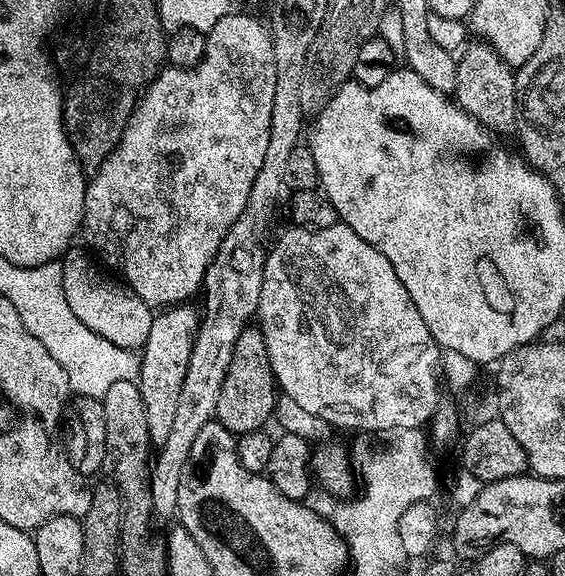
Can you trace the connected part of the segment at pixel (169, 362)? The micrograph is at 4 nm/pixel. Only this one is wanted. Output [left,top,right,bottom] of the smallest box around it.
[138,304,198,444]

